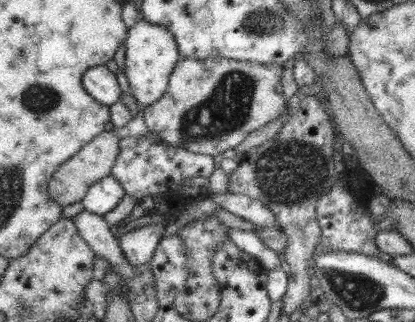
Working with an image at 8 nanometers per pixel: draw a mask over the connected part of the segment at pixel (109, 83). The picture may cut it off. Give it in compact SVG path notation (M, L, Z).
M106 65L91 67L83 77L83 86L91 96L95 96L100 103L113 106L120 101L122 89L115 73Z

